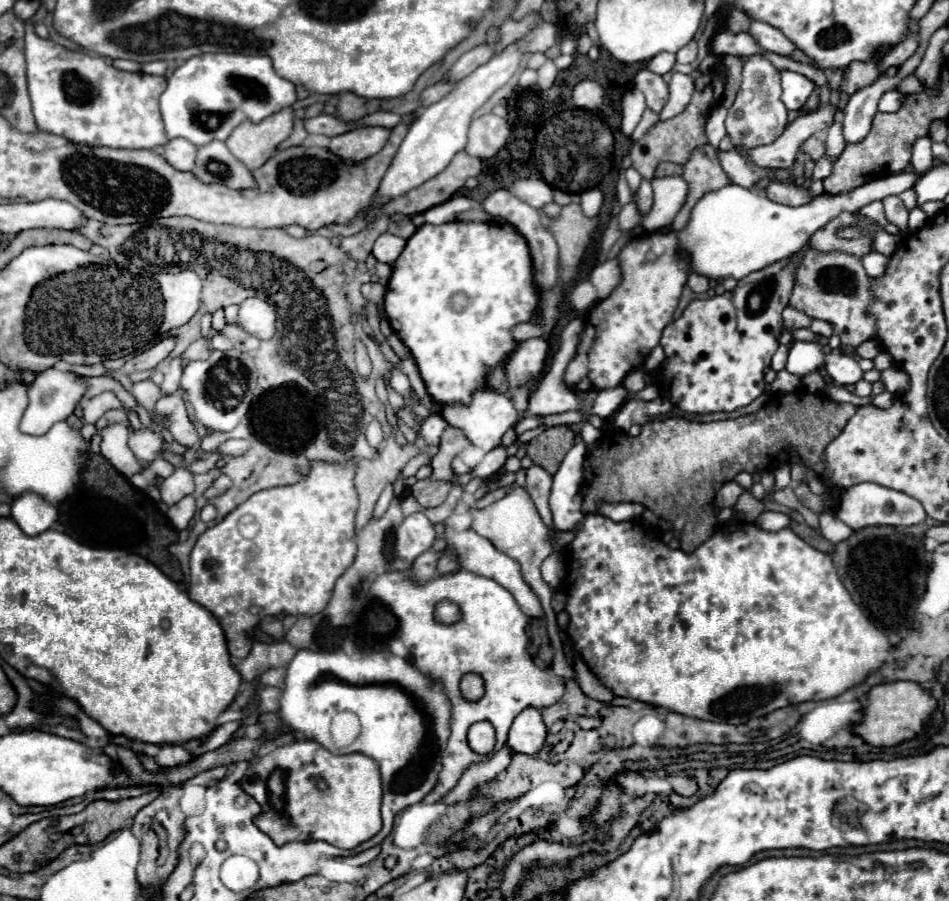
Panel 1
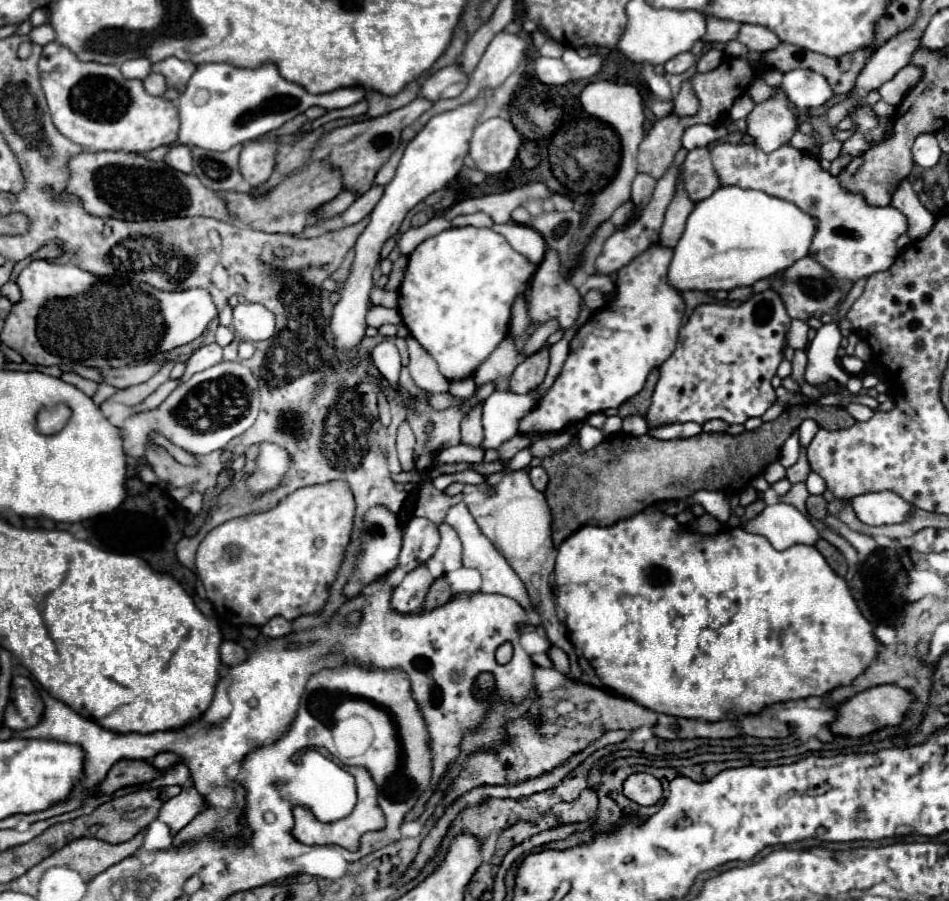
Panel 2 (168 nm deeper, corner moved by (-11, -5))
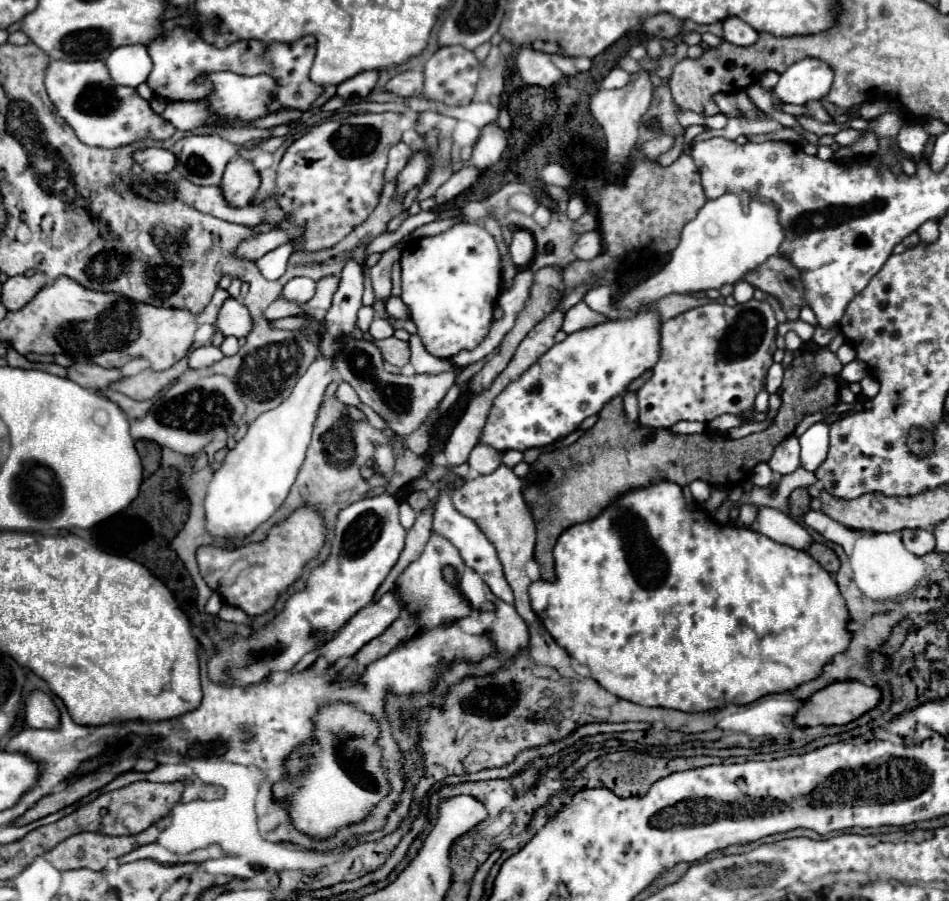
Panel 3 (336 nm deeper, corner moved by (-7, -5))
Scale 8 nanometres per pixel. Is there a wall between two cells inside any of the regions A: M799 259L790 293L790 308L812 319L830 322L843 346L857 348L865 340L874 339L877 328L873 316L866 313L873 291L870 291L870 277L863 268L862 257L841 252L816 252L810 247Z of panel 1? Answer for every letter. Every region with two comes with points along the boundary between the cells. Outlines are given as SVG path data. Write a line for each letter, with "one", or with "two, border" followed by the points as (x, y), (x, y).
A: one

